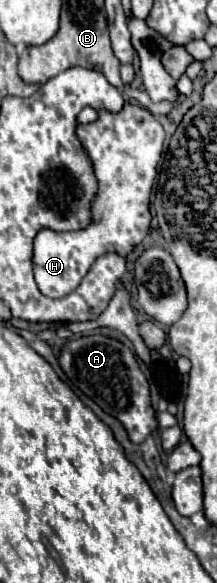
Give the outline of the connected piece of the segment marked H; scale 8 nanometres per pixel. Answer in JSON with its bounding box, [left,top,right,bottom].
[32,103,166,299]

